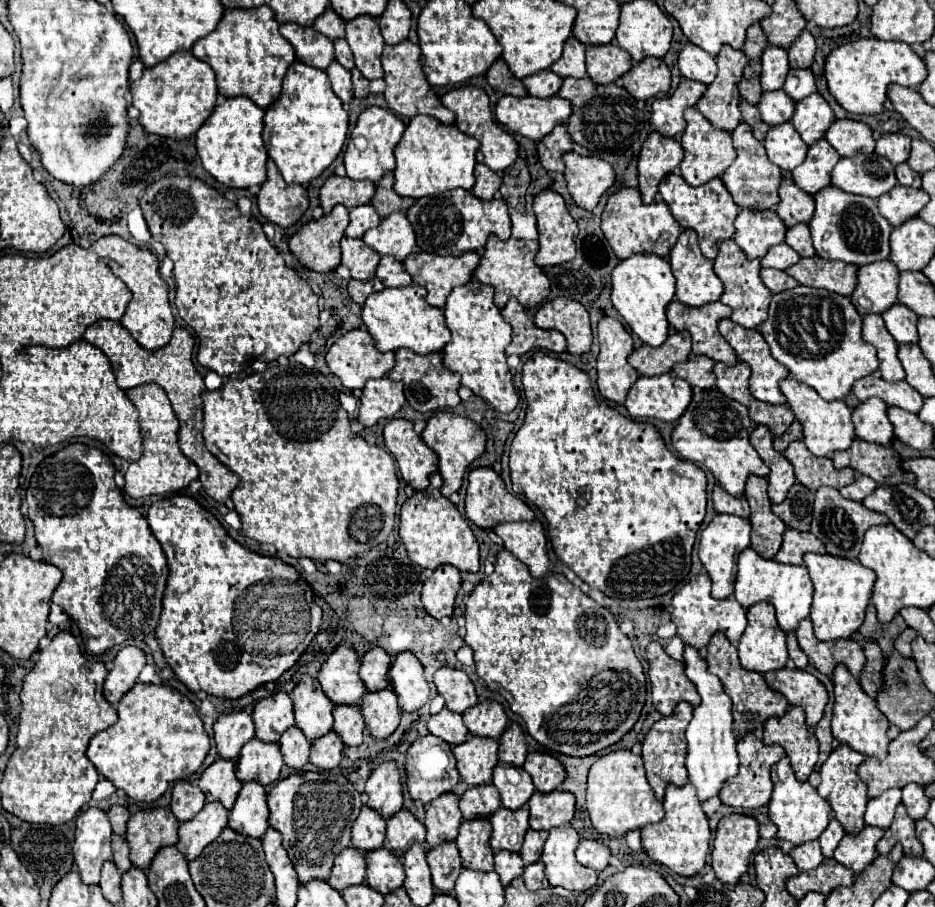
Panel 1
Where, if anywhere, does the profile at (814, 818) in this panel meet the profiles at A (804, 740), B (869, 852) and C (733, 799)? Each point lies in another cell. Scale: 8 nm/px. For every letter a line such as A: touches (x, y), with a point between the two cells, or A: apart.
A: touches (793, 770)
B: apart
C: touches (771, 779)

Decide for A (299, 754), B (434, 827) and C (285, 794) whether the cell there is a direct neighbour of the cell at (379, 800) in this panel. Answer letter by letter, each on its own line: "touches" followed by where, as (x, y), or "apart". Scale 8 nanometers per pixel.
A: apart
B: apart
C: touches (363, 797)

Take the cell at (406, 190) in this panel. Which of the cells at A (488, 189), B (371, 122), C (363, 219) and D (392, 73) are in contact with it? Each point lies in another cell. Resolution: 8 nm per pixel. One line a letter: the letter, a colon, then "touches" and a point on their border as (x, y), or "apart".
A: touches (474, 176)
B: touches (395, 149)
C: apart
D: touches (433, 117)

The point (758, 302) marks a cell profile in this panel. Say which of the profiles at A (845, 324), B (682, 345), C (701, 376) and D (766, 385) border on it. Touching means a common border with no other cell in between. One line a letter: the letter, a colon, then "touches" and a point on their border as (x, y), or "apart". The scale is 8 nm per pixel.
A: touches (767, 311)
B: apart
C: apart
D: touches (741, 326)

